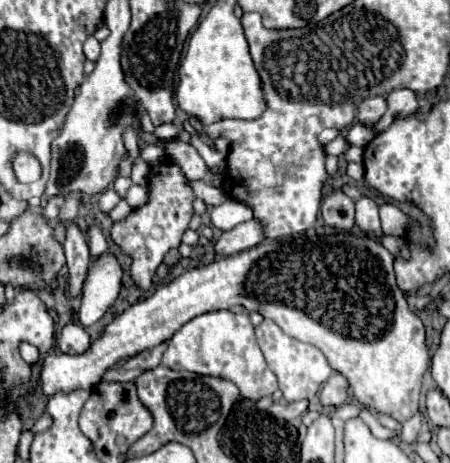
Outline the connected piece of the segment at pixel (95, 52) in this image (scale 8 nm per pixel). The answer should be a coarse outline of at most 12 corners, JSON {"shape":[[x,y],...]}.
{"shape":[[90,35],[84,43],[84,55],[90,61],[100,57],[100,43]]}

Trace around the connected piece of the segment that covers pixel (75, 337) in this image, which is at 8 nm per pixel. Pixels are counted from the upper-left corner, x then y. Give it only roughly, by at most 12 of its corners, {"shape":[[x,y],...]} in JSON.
{"shape":[[68,323],[58,335],[62,353],[78,355],[90,347],[82,325]]}

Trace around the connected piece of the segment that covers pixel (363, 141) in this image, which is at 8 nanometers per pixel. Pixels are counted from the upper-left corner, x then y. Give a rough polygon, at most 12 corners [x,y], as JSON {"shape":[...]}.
{"shape":[[352,125],[346,135],[350,145],[364,147],[372,141],[374,131],[362,125]]}

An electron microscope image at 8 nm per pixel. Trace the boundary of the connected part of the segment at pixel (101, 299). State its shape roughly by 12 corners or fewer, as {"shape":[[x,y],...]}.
{"shape":[[112,253],[92,257],[78,319],[94,325],[122,289]]}

